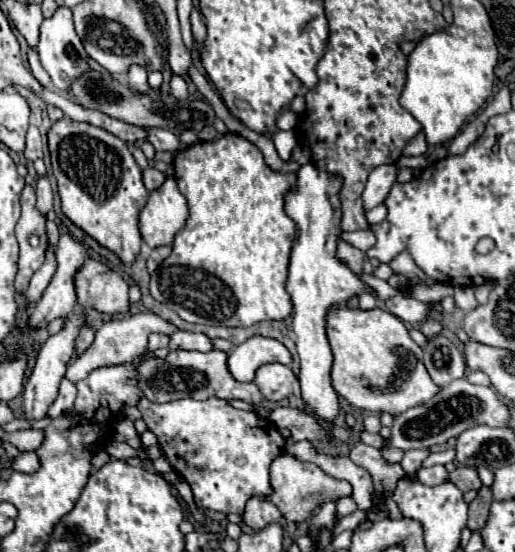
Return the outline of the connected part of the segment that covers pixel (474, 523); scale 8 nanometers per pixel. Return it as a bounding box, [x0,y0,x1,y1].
[467,486,493,532]

